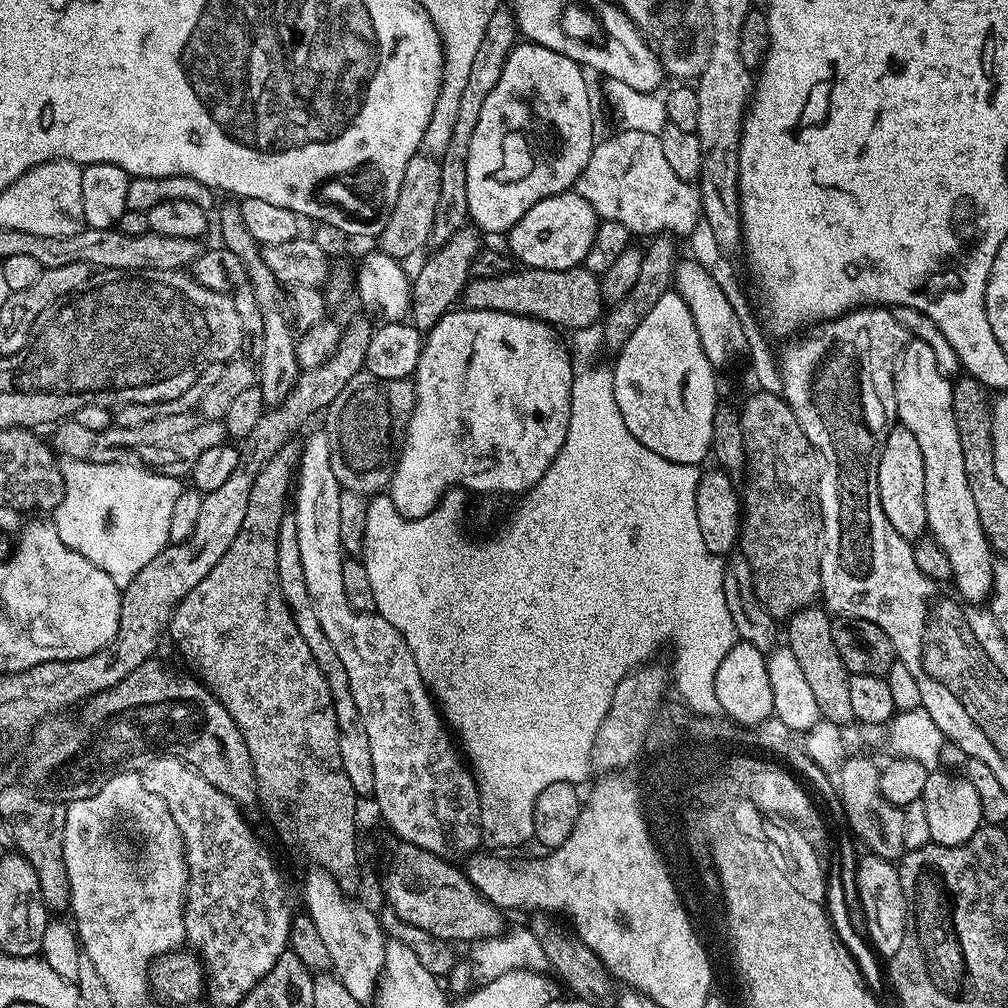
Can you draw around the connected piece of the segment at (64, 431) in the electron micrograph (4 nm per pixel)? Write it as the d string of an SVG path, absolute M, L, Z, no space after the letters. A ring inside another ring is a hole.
M192 414L156 416L137 428L113 426L106 430L86 430L86 426L78 426L75 418L69 418L56 430L55 447L70 459L90 463L139 462L147 469L177 478L187 477L191 473L194 462L198 462L198 454L210 450L212 446L223 444L226 440L223 423L197 419ZM195 419L198 421L197 424Z

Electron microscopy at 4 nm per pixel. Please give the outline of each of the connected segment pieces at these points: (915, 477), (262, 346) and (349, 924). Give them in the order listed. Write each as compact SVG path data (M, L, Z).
M894 426L882 446L882 454L878 458L878 498L886 518L890 518L890 526L898 530L904 540L915 542L928 532L928 519L926 518L926 470L922 466L922 450L918 446L914 434L910 430Z
M228 202L220 208L220 217L215 217L214 224L220 227L219 243L230 250L230 254L236 255L242 262L242 268L246 270L246 281L252 285L254 290L254 299L258 301L258 310L262 310L262 342L258 346L260 352L260 364L258 360L258 387L262 390L262 398L265 405L275 406L283 404L284 400L290 394L290 390L296 385L297 378L300 377L302 369L298 366L296 357L297 337L292 336L293 325L290 323L290 316L284 313L284 304L286 308L286 296L282 293L282 285L266 266L264 251L262 246L250 234L246 222L242 219L242 210L239 203Z
M313 867L304 880L304 904L306 915L313 920L323 945L329 954L331 971L361 1002L371 1001L376 995L380 971L384 968L386 935L380 928L377 913L359 904L349 893L340 888L340 882L325 868Z

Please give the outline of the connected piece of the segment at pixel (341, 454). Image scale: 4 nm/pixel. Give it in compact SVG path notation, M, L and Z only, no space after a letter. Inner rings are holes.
M366 370L359 372L350 382L346 382L342 394L334 398L326 410L328 425L326 431L330 438L330 466L334 466L334 478L338 478L344 492L354 492L357 496L371 498L383 493L391 485L392 475L396 473L396 462L404 443L404 434L416 405L416 385L411 379L395 380L378 378Z

